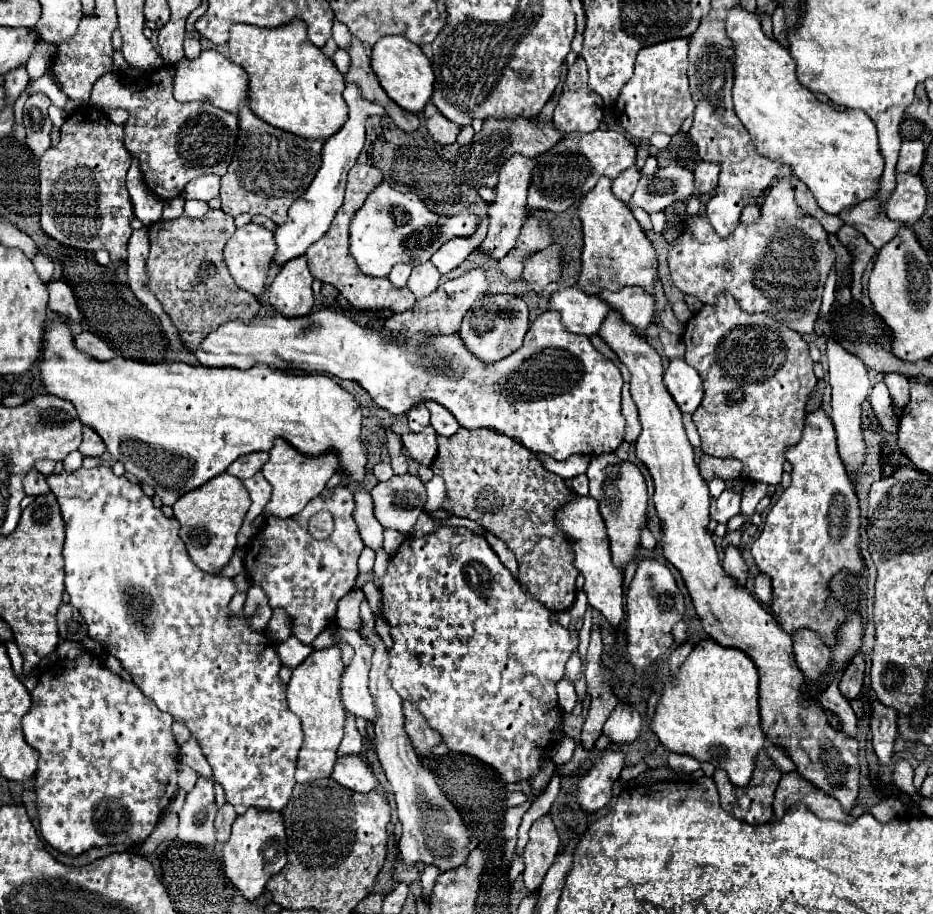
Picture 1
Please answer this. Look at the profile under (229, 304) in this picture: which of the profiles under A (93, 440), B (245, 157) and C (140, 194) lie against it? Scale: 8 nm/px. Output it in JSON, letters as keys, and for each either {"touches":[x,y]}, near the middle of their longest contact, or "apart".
{"A":"apart","B":{"touches":[227,213]},"C":{"touches":[154,222]}}

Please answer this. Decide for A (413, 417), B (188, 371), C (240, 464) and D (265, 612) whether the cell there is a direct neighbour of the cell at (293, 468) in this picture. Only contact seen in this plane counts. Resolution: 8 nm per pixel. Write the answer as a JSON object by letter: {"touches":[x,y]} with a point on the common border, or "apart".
{"A":"apart","B":{"touches":[305,453]},"C":{"touches":[267,461]},"D":"apart"}

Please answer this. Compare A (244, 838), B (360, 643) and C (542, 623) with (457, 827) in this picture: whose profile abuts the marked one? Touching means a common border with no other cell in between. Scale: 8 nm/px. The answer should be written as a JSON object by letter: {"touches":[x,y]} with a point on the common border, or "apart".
{"A":"apart","B":{"touches":[368,674]},"C":{"touches":[390,680]}}

